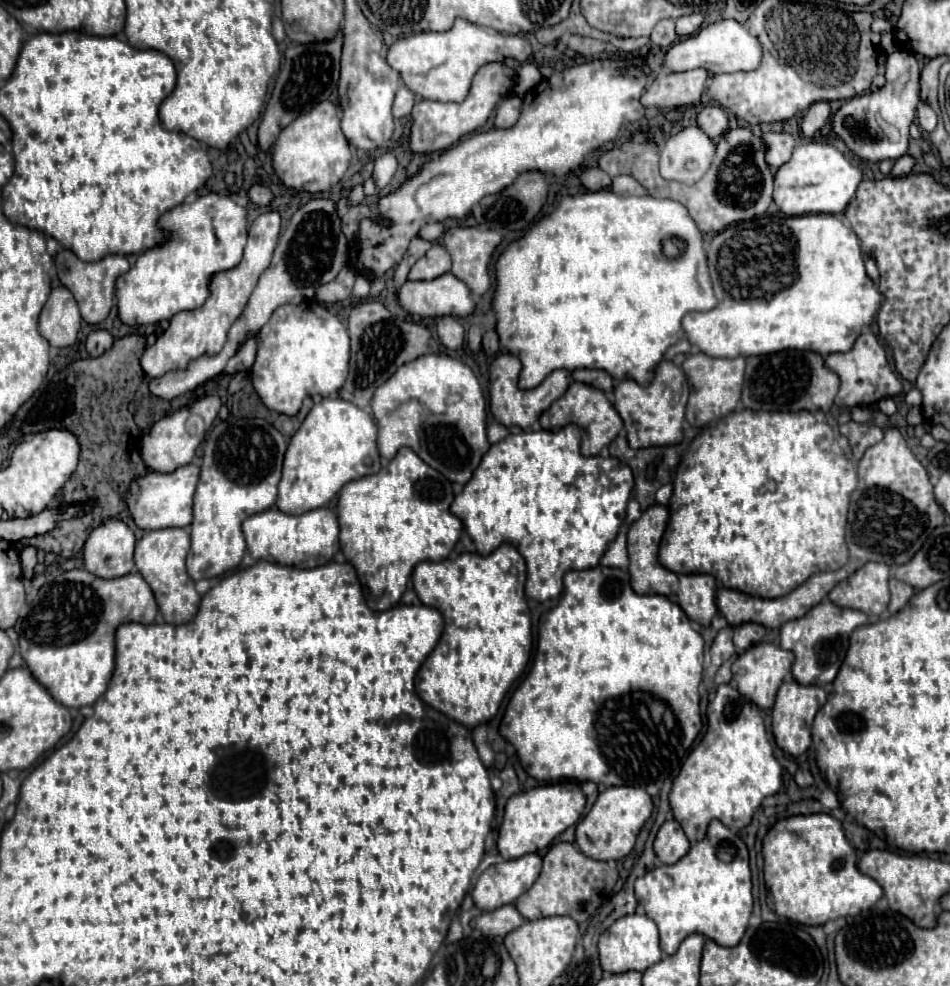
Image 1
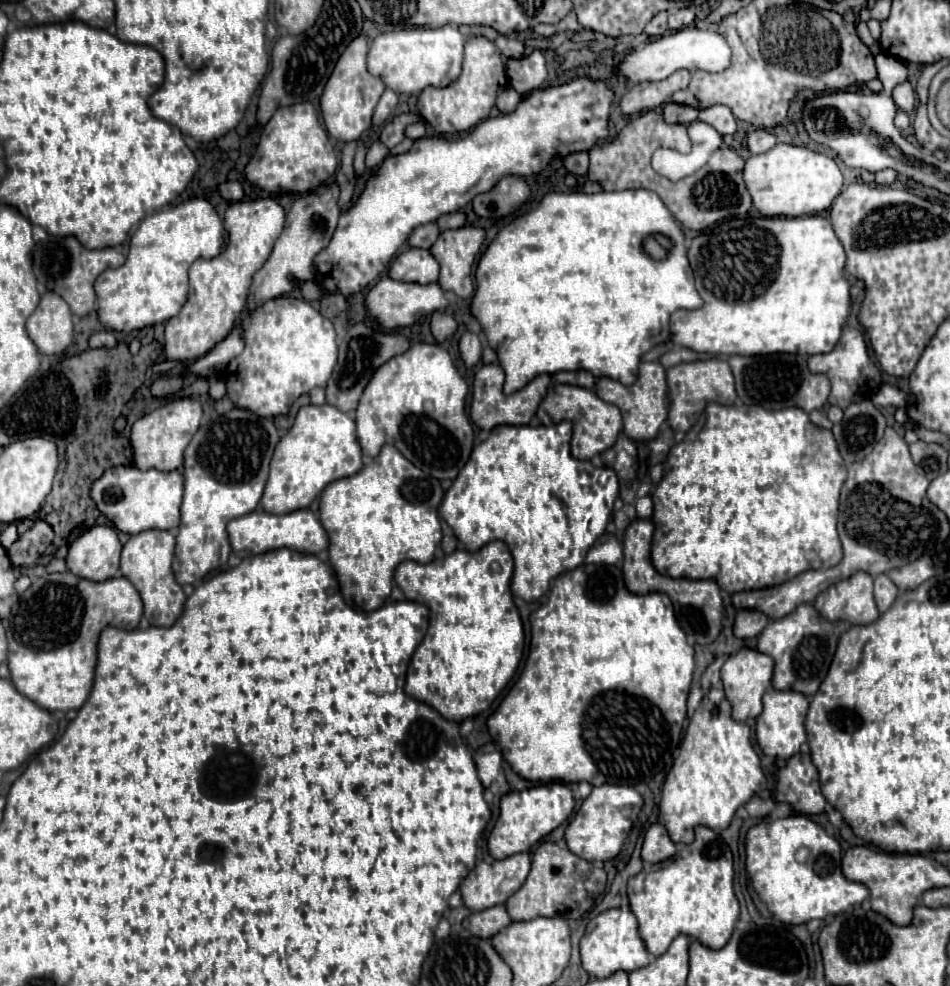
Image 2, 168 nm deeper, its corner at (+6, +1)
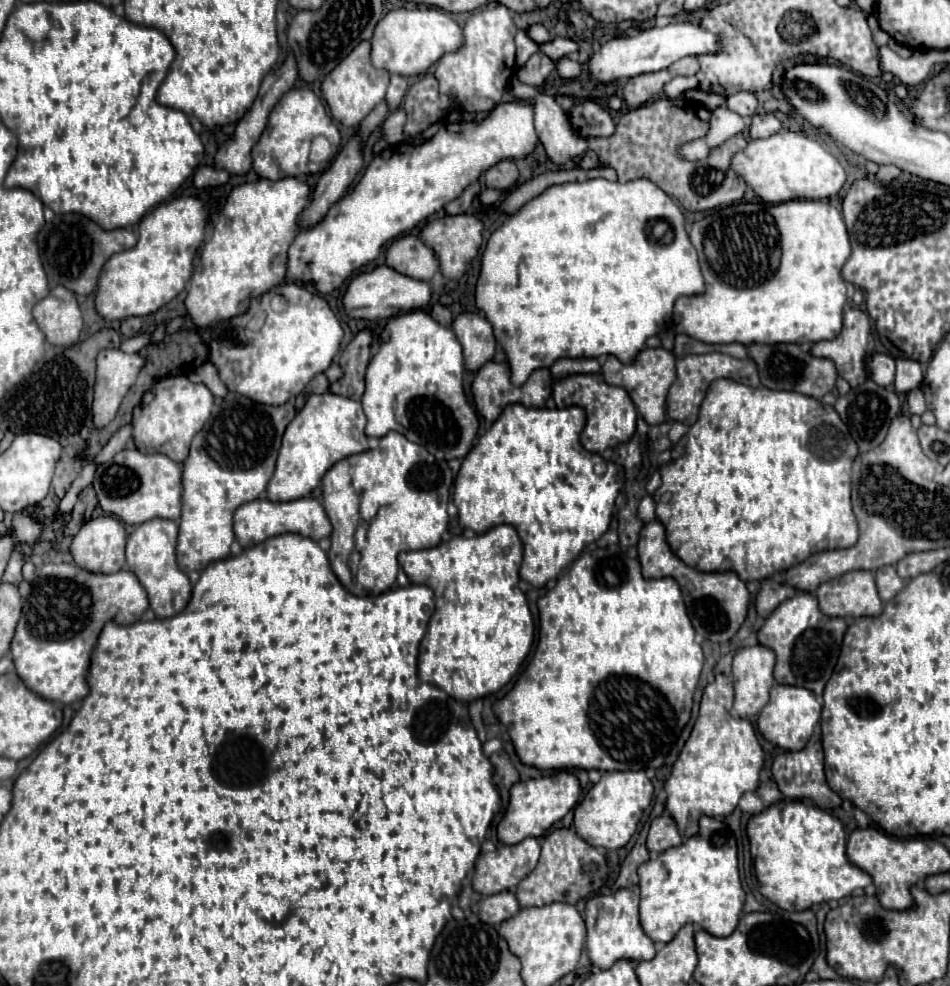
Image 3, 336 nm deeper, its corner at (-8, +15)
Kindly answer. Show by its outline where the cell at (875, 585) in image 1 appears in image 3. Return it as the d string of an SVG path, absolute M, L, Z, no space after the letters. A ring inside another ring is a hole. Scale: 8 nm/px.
M853 570L835 580L829 580L817 588L819 608L827 616L859 618L879 616L883 612L883 600L879 598L875 574L869 570Z

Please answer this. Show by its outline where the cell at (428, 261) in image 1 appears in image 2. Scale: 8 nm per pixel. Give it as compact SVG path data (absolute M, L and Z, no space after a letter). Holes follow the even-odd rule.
M407 248L401 252L395 262L389 268L389 278L399 282L437 282L439 276L439 264L431 256L429 250L423 248Z

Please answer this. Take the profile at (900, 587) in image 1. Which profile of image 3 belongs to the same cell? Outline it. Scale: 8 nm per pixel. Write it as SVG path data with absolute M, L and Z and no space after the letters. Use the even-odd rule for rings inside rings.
M883 566L883 568L879 568L875 572L875 580L877 580L879 596L881 596L883 602L889 602L905 586L905 580L897 574L895 566Z

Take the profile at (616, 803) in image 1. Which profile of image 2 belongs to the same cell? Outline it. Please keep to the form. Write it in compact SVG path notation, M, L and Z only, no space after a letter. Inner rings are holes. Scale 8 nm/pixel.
M603 784L593 788L593 792L585 798L579 812L573 816L569 826L565 828L565 842L573 854L593 860L611 860L619 854L631 826L643 806L643 798L637 794L633 786L617 786L617 784Z

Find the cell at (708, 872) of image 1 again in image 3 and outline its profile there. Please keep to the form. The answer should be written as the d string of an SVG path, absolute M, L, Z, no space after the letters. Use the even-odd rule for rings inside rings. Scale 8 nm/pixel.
M703 816L695 836L639 866L639 888L641 926L655 944L667 944L685 924L697 924L713 936L729 936L745 904L733 832L723 820Z

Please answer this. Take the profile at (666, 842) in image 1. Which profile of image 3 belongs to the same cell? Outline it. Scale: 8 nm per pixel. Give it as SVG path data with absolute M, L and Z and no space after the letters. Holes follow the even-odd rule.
M663 814L663 816L657 816L653 822L651 822L651 828L649 828L649 836L647 836L647 848L651 852L663 852L667 848L673 848L673 846L679 846L683 840L677 832L677 824L675 820L669 816L669 814Z

